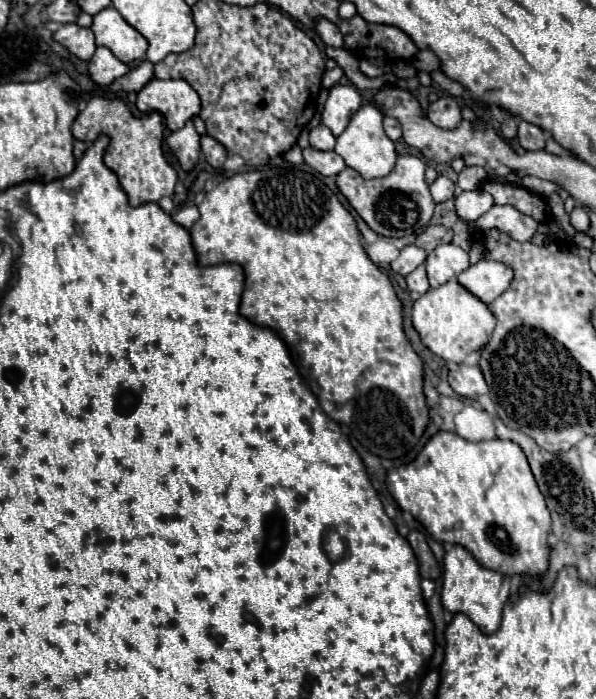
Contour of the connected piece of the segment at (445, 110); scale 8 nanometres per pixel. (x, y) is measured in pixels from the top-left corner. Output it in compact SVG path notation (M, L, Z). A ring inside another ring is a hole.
M443 96L437 102L431 102L429 110L427 110L427 118L443 130L455 130L459 126L459 122L463 120L461 108L453 100L453 96Z

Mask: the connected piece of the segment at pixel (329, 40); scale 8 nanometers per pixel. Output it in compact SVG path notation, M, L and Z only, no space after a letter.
M319 20L317 22L317 34L321 36L321 40L327 44L327 46L333 46L333 48L343 48L343 34L337 30L337 26L333 22L325 22L325 20Z

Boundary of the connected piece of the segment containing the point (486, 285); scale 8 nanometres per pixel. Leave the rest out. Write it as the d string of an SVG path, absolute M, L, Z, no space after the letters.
M481 258L477 264L459 274L459 284L485 304L491 304L497 296L501 296L511 286L511 280L513 270L507 264L489 258Z

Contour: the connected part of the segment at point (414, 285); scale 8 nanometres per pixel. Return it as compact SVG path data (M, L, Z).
M423 264L407 276L407 286L411 292L419 292L419 294L425 294L429 290L429 280L427 280L427 272Z

